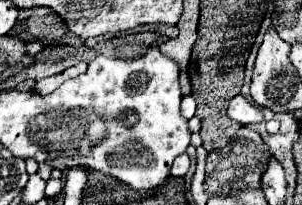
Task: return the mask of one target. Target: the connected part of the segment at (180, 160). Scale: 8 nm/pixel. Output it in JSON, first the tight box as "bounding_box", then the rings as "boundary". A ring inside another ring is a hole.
{"bounding_box":[171,154,191,176],"boundary":[[[187,154],[177,156],[175,162],[173,162],[173,168],[171,168],[171,174],[173,176],[185,176],[187,170],[189,170],[189,166],[191,166],[191,158]]]}

